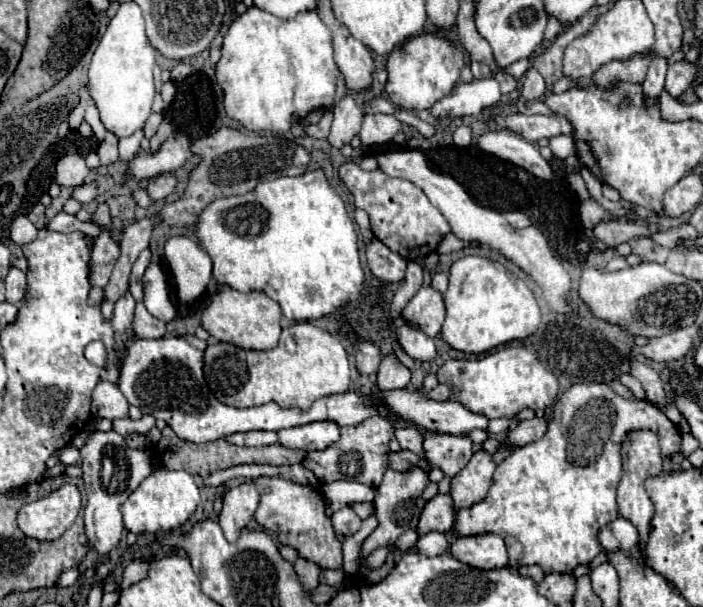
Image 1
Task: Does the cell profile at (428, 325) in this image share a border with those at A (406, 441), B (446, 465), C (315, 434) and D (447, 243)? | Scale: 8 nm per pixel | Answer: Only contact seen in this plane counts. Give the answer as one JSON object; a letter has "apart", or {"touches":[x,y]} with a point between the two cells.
{"A":"apart","B":"apart","C":"apart","D":"apart"}

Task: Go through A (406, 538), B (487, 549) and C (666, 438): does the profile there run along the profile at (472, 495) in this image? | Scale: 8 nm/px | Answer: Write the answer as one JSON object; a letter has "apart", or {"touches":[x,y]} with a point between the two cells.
{"A":"apart","B":"apart","C":{"touches":[484,496]}}

